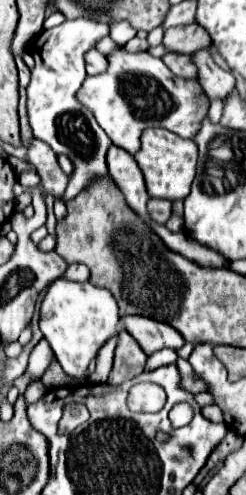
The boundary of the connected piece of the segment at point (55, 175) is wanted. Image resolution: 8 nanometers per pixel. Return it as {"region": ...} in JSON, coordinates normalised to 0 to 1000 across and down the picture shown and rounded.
{"region":[[[130,289],[130,297],[114,301],[114,321],[146,337],[171,362],[171,378],[236,402],[276,374],[276,354],[244,341],[211,297],[195,297],[187,289]]]}

